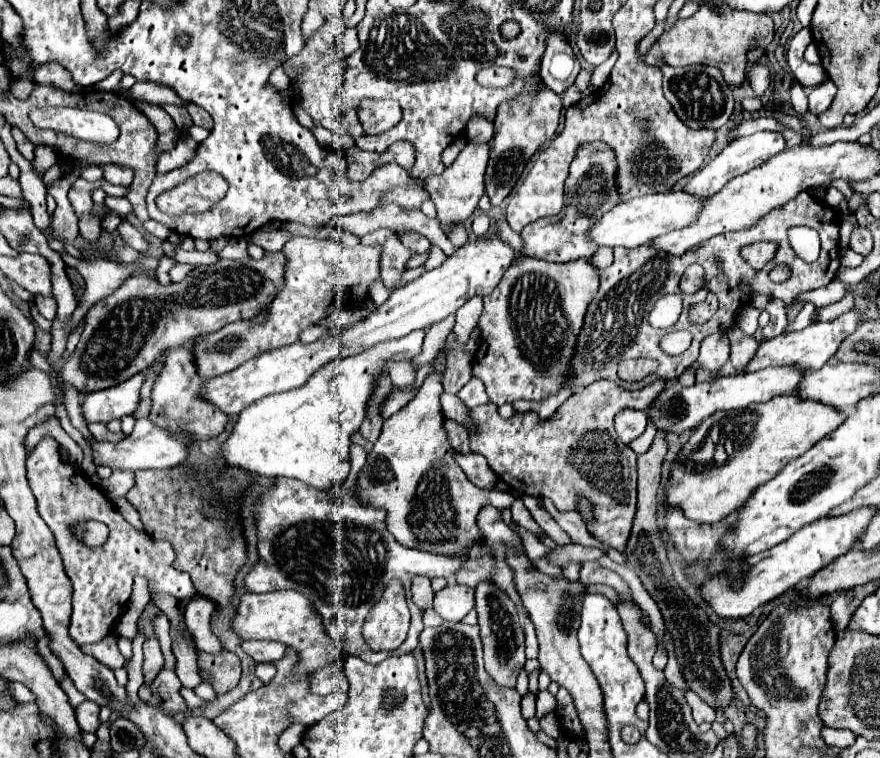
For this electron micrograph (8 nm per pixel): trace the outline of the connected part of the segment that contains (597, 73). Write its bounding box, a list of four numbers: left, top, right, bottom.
[588,49,618,91]

